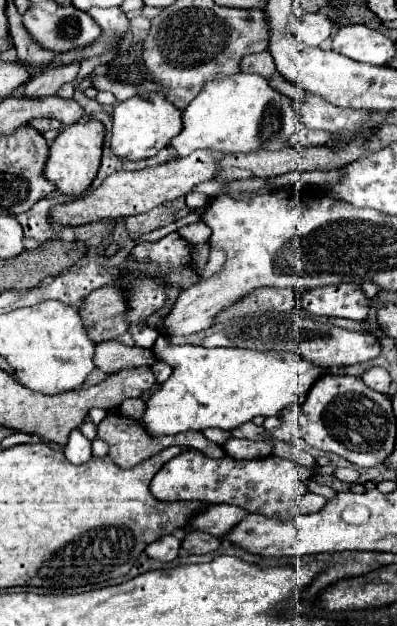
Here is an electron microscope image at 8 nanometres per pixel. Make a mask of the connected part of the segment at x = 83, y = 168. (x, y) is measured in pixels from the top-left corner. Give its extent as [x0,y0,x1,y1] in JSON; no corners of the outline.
[46,120,106,194]

